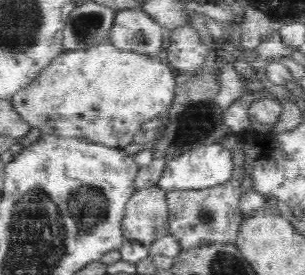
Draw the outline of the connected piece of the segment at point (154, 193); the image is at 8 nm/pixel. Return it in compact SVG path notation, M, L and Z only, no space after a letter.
M158 186L136 190L124 206L121 228L126 241L145 245L169 235L165 189Z

